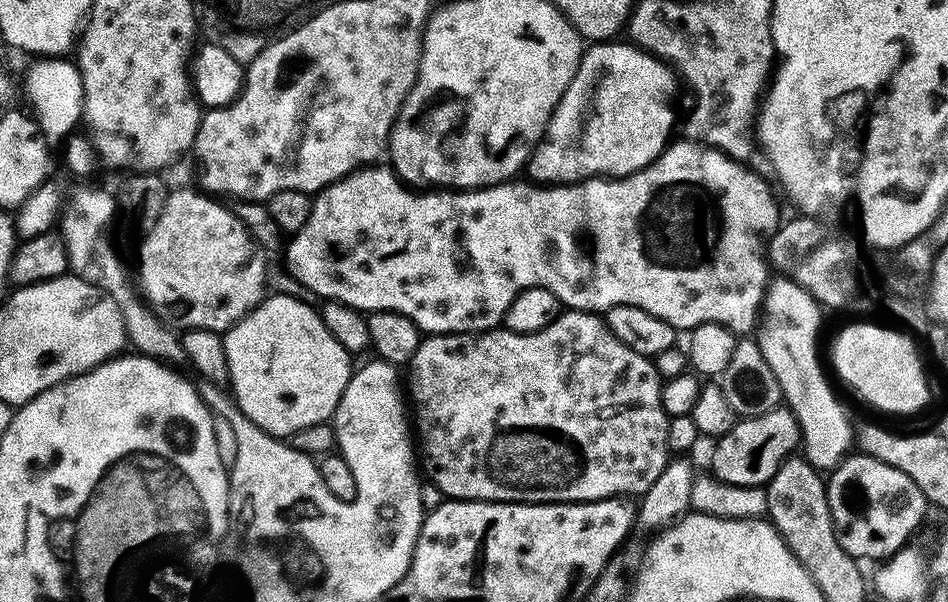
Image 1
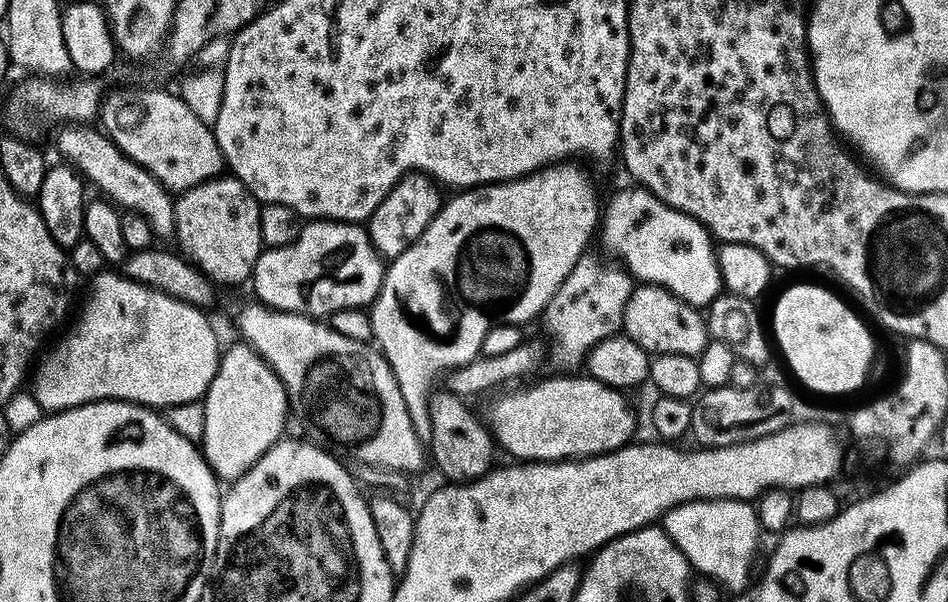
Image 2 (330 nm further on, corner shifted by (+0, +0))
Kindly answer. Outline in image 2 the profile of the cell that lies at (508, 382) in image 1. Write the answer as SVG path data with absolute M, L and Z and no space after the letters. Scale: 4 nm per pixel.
M591 254L581 256L580 261L570 270L570 274L558 286L558 290L550 298L550 302L544 307L542 321L548 331L548 348L546 344L546 356L552 359L556 370L576 370L585 363L586 357L598 342L617 335L624 327L624 311L626 302L630 302L630 294L634 287L634 280L623 267L611 268L600 260L595 260Z

